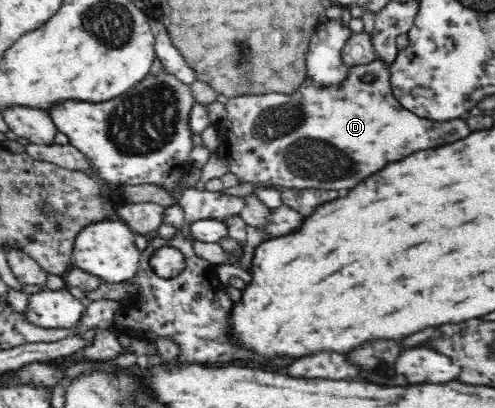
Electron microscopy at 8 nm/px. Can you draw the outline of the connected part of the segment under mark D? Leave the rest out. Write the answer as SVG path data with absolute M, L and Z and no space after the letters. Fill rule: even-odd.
M375 59L375 60L374 60L374 61L373 61L373 62L372 62L372 63L369 63L369 64L368 64L368 65L359 65L359 66L354 66L354 67L351 67L351 68L350 68L350 69L349 69L349 74L348 74L348 77L347 77L347 78L346 78L346 79L345 79L345 80L344 80L344 81L343 81L343 84L340 84L340 85L339 85L339 86L328 86L328 87L327 87L327 88L316 88L316 86L312 86L312 84L310 84L310 82L308 82L308 80L304 80L304 81L303 81L303 84L302 84L302 85L301 85L301 86L300 86L300 87L299 87L299 90L300 90L300 91L296 91L296 93L294 93L294 95L281 95L281 94L280 94L280 93L272 93L272 94L270 94L270 95L244 95L244 97L238 97L238 98L236 98L236 97L234 97L234 99L229 99L229 100L228 100L228 101L226 101L226 104L225 104L225 108L224 108L224 109L225 109L225 115L224 115L224 119L222 119L222 120L221 120L221 121L219 121L219 122L218 122L218 123L217 123L217 127L218 127L218 130L219 130L219 136L220 136L220 139L221 139L221 144L220 144L220 153L222 153L222 154L224 154L224 159L226 159L226 160L227 160L227 162L228 162L228 166L230 166L230 167L231 167L231 172L232 172L232 175L235 175L235 176L236 176L236 177L237 177L237 179L238 179L238 181L240 181L240 183L252 183L252 184L256 184L256 183L263 183L263 184L266 184L266 185L270 185L270 186L274 186L274 185L275 185L275 186L277 186L277 187L285 187L285 188L286 188L286 189L294 189L294 188L296 188L296 189L352 189L352 187L356 187L356 185L358 185L358 183L360 183L360 181L364 181L364 179L366 179L366 177L368 177L368 175L372 175L372 173L376 173L376 171L380 171L380 169L382 169L382 167L384 167L384 165L386 165L386 163L392 163L392 161L400 161L400 159L404 159L404 157L408 157L408 155L410 155L410 153L414 153L414 151L422 151L422 149L432 149L432 147L436 147L436 145L446 145L446 143L454 143L454 141L458 141L458 139L464 139L464 137L468 137L468 135L470 135L470 129L468 129L468 127L466 127L466 125L467 125L467 123L466 123L466 122L464 122L464 121L463 121L463 120L462 120L462 119L461 119L461 118L458 118L458 119L453 119L453 120L450 120L450 121L447 121L447 122L444 122L444 123L442 123L442 122L438 122L438 127L436 127L436 123L432 123L432 121L428 121L428 119L420 119L420 117L416 117L416 115L414 115L414 113L410 113L410 111L408 111L408 109L404 109L404 107L400 107L400 105L401 105L401 104L400 104L400 103L399 103L399 102L398 102L398 101L397 101L397 100L396 100L396 99L395 99L395 96L394 96L394 93L393 93L393 92L392 92L392 88L391 88L391 83L390 83L390 80L389 80L389 77L390 77L390 72L389 72L389 67L388 67L388 66L386 66L386 64L384 64L384 63L382 63L382 62L380 62L380 60L378 60L378 59ZM310 135L312 135L312 141L314 141L314 145L316 145L316 147L314 147L314 145L310 145L310 147L308 147L308 145L304 145L304 143L306 143L306 141L304 141L304 137L310 137Z

